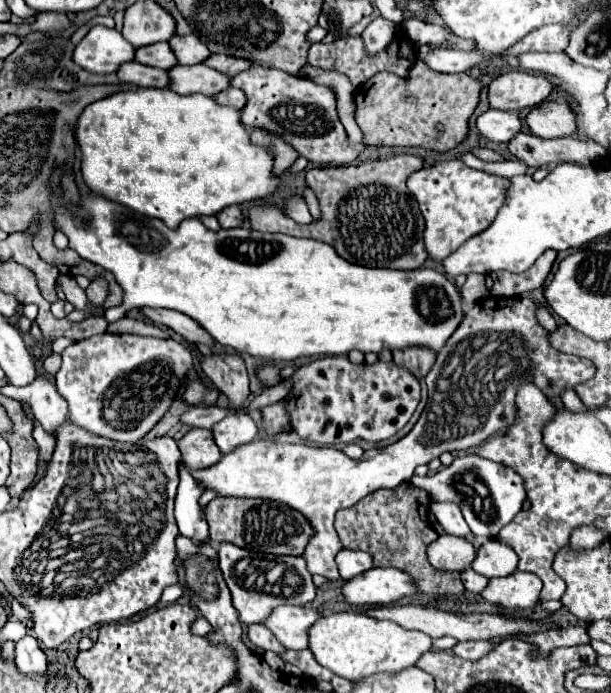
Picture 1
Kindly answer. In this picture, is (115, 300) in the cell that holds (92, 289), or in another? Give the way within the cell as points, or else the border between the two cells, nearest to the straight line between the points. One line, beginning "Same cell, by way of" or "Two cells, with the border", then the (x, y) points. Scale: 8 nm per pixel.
Two cells, with the border (102, 306), (105, 303), (107, 296), (109, 295), (108, 282), (105, 278)

